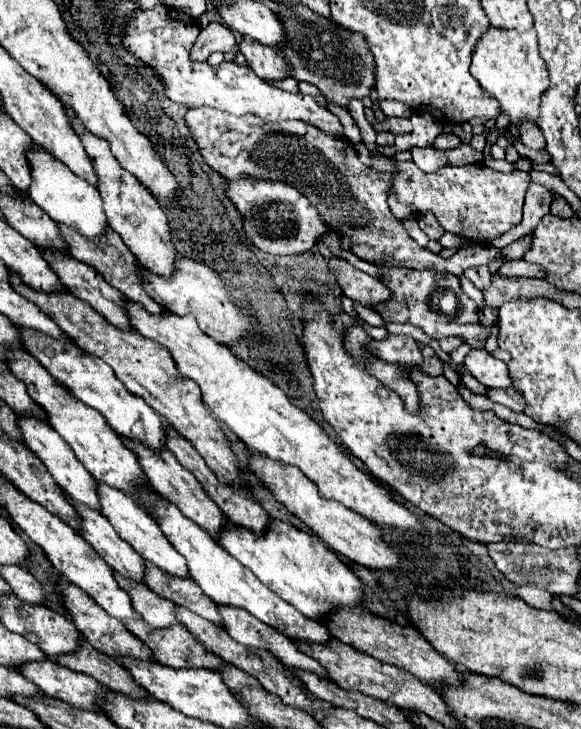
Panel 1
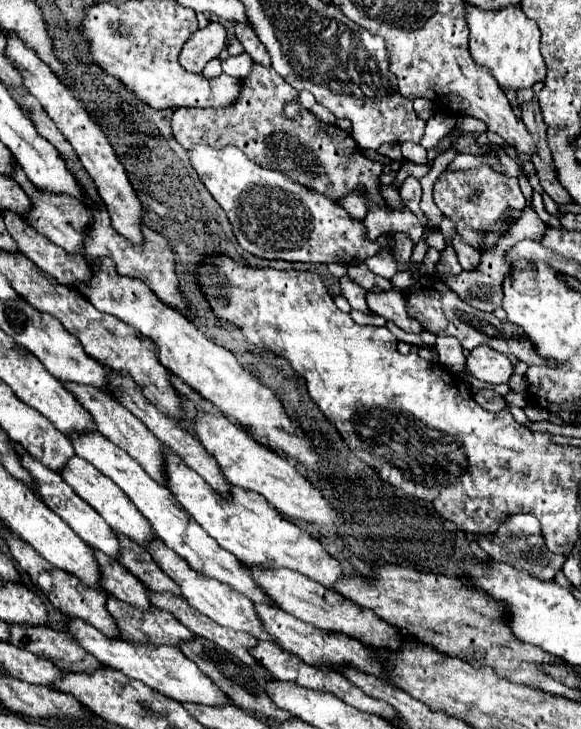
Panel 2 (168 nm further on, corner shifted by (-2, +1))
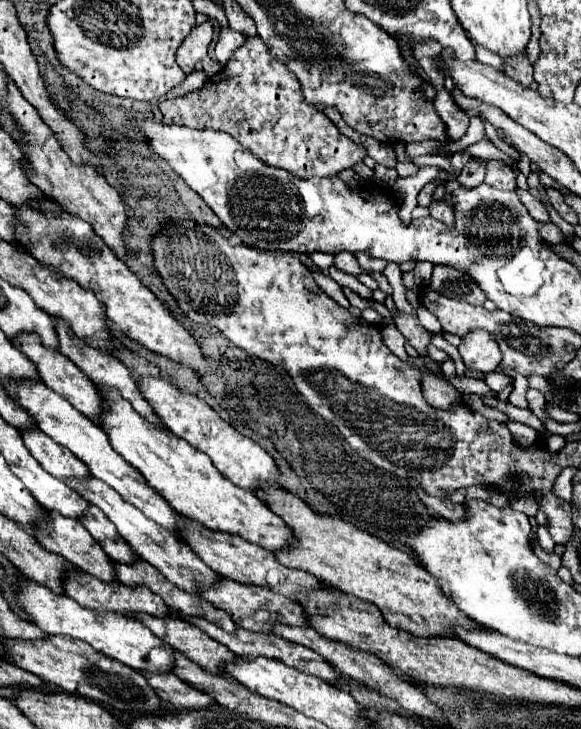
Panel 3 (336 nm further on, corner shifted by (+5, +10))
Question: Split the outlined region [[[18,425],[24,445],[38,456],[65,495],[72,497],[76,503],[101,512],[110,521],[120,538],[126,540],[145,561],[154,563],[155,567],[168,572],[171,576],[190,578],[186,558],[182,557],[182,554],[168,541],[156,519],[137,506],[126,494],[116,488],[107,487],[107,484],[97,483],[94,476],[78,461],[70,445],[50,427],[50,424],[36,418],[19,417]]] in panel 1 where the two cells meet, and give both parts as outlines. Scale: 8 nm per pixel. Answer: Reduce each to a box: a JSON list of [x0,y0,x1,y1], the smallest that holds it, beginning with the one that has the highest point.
[[18,417,102,512],[98,483,190,578]]

